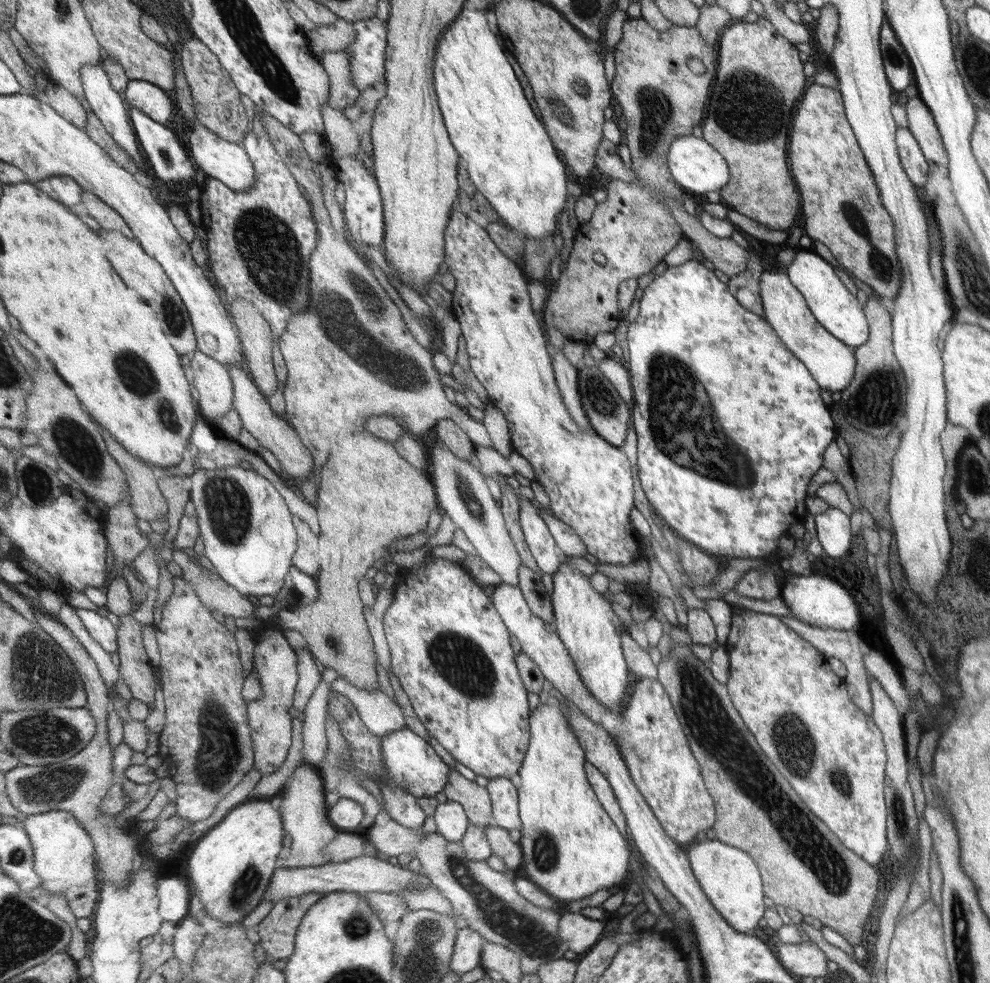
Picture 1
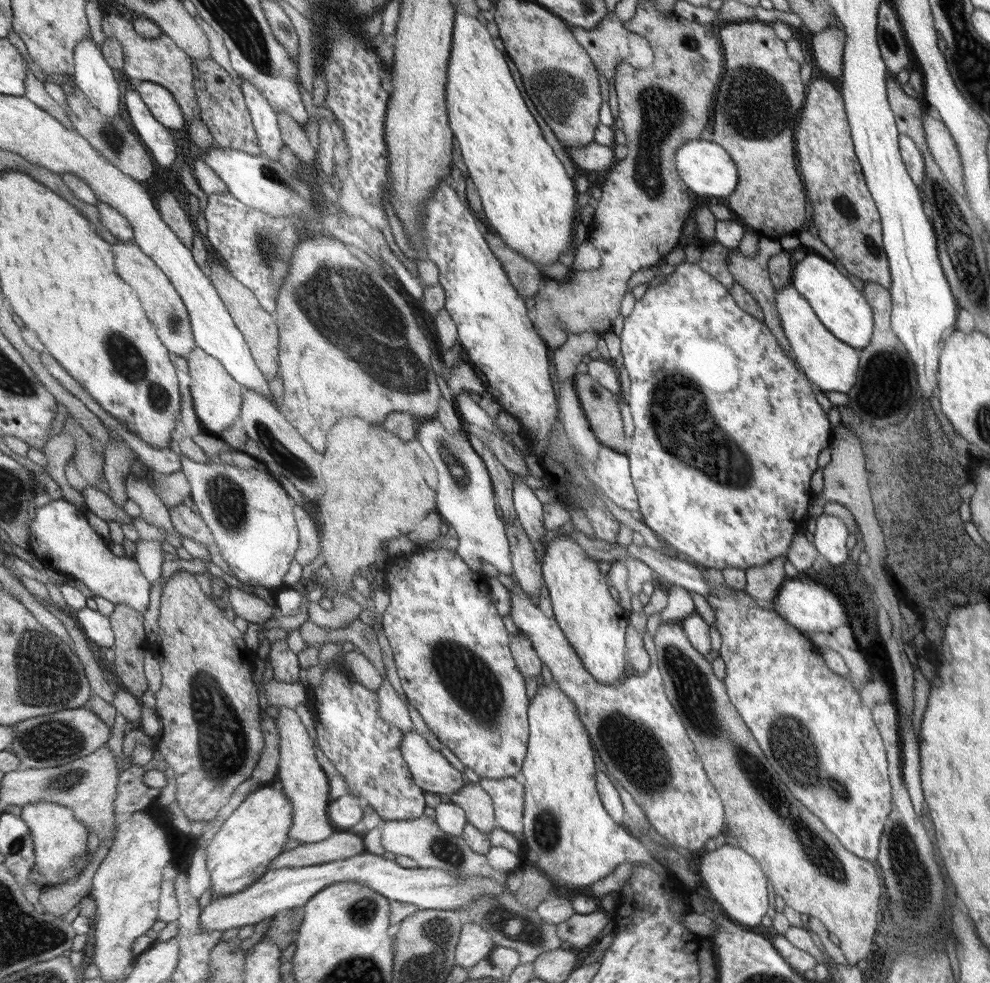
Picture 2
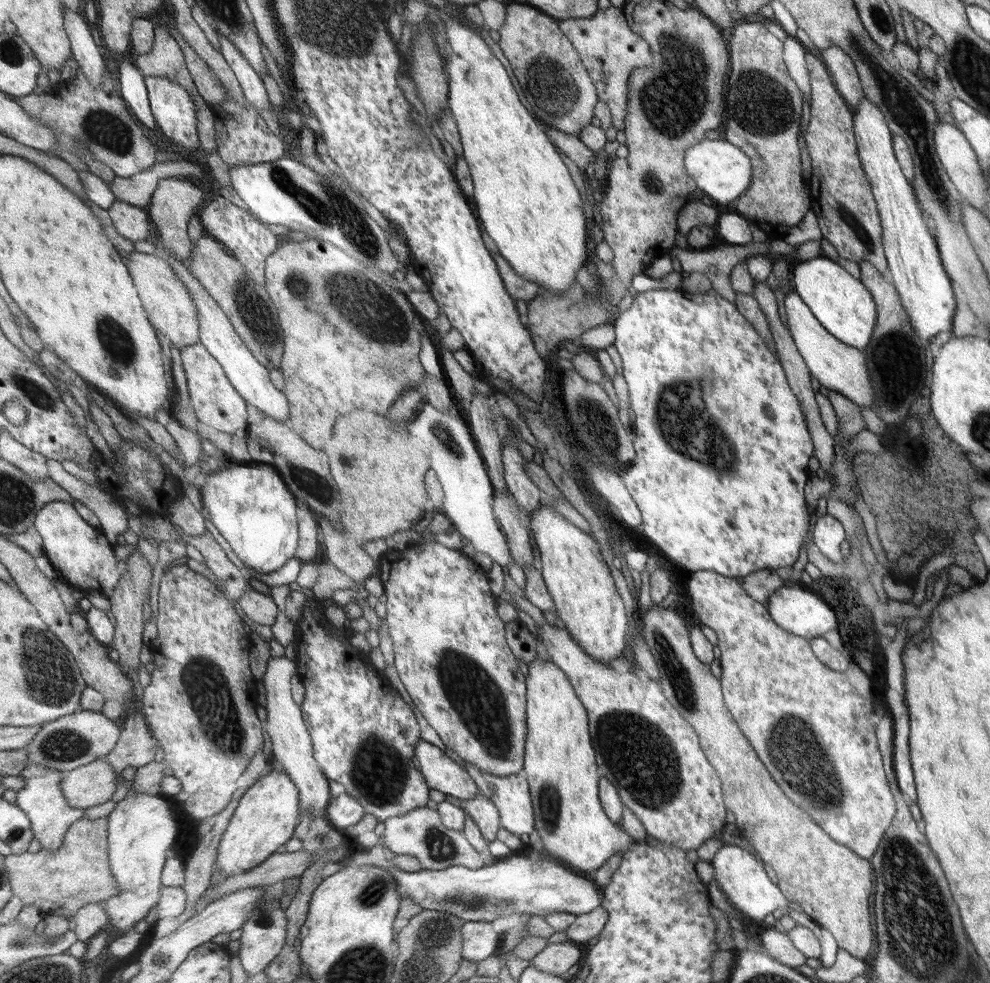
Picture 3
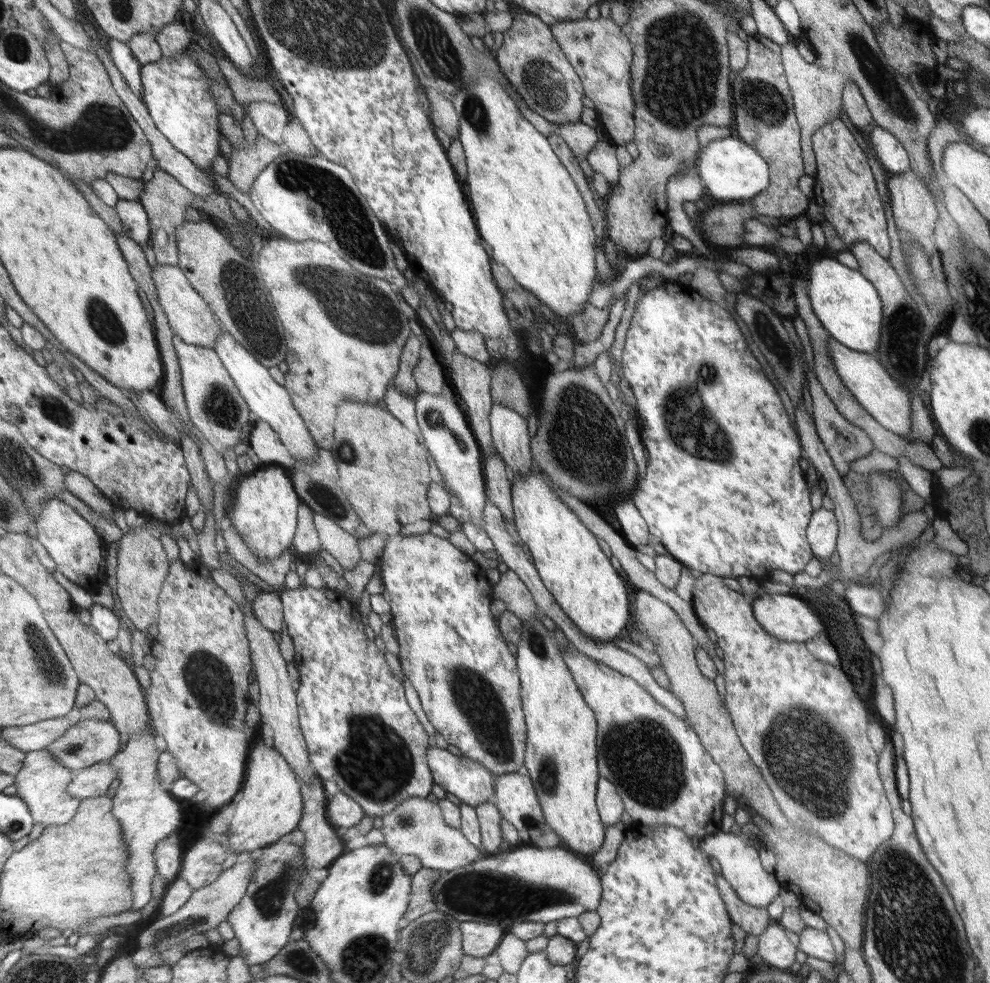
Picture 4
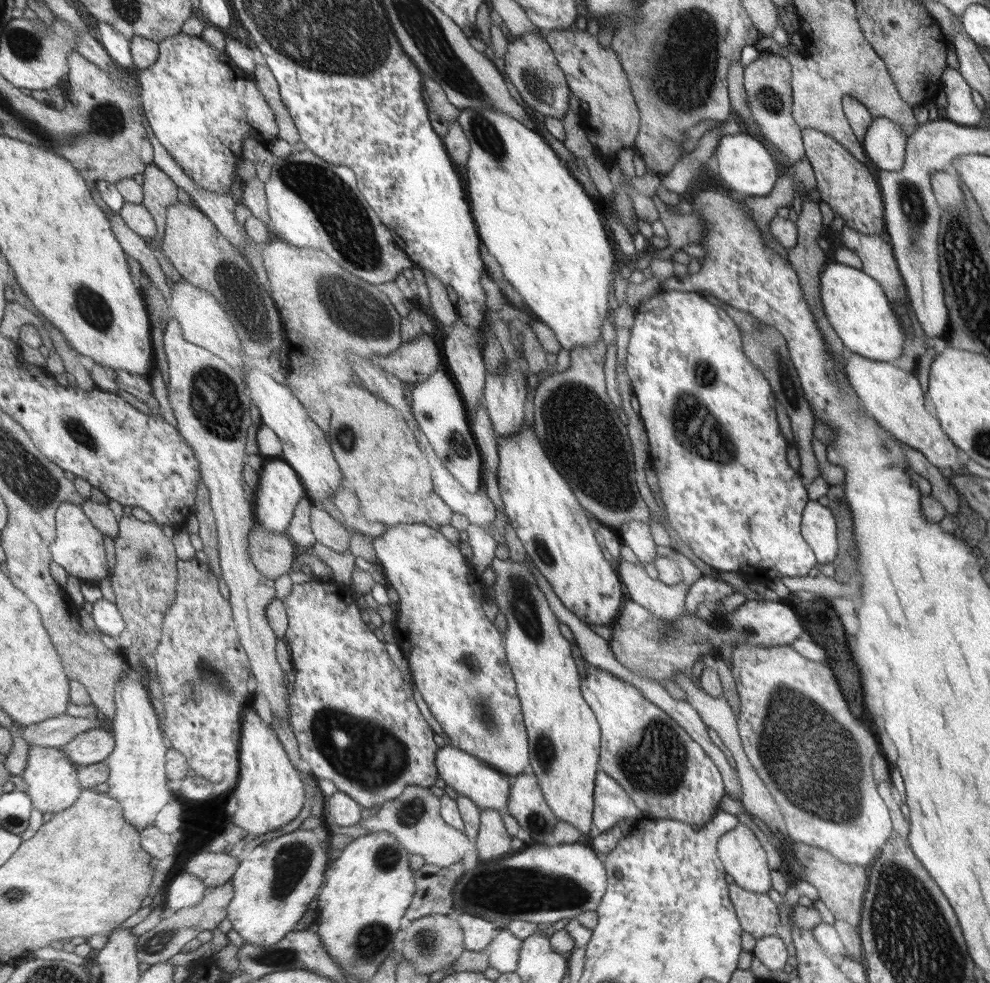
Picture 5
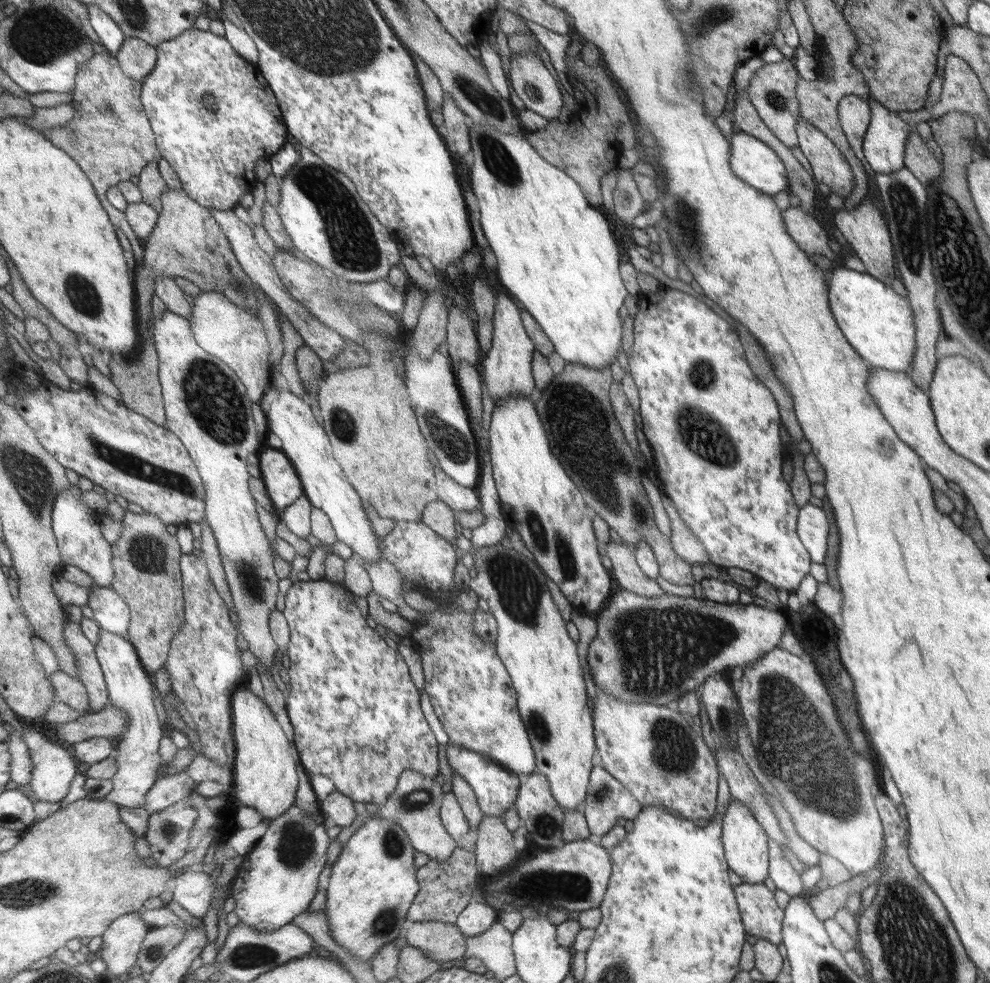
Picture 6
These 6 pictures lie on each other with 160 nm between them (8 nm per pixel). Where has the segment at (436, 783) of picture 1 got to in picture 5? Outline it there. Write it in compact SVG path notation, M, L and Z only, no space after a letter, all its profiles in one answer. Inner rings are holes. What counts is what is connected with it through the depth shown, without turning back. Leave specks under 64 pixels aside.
M449 744L439 749L436 753L437 770L439 778L458 795L469 798L471 802L477 804L483 810L499 810L505 812L507 798L510 795L511 778L503 775L493 768L488 767L482 759L475 758L474 755L467 754L466 751L459 750Z

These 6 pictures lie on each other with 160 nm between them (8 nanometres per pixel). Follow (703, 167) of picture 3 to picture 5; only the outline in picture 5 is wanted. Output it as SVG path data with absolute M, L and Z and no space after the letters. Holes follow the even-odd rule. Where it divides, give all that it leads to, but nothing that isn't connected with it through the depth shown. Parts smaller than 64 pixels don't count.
M744 131L739 134L721 136L714 156L718 164L719 178L717 180L733 192L739 192L742 197L769 194L781 171L777 161L762 142Z

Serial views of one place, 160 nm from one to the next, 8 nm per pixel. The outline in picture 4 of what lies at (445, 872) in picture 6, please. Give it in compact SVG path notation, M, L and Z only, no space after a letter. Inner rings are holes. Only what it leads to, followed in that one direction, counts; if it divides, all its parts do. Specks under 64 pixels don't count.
M421 867L411 875L411 901L410 909L406 911L408 921L419 916L437 911L433 904L432 886L439 880L440 871Z

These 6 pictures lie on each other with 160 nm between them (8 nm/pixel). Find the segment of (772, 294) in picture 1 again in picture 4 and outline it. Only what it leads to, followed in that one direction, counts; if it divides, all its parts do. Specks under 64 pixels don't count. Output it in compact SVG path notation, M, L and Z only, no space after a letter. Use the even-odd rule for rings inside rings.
M828 338L825 350L841 382L869 413L869 416L885 430L899 437L909 437L911 433L910 395L912 394L909 388L903 388L893 376L887 374L885 368L871 354L850 350L833 338Z

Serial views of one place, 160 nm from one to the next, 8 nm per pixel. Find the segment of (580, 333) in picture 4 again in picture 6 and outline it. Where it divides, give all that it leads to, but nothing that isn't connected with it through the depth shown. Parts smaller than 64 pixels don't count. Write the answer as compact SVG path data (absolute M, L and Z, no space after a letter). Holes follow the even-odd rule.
M567 363L561 373L553 376L550 389L535 394L535 410L549 448L581 492L586 505L617 533L622 542L633 548L638 542L644 542L656 558L658 573L663 580L675 586L692 586L691 565L675 554L669 540L653 526L651 506L639 479L641 471L638 462L625 444L621 428L609 406L609 386L609 367L591 369L577 363Z

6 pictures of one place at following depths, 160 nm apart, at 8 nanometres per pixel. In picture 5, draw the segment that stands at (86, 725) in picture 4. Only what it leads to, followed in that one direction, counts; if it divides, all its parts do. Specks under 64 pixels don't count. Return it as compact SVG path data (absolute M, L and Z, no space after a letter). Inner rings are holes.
M101 728L88 730L61 747L78 766L91 766L107 760L116 747L114 734Z

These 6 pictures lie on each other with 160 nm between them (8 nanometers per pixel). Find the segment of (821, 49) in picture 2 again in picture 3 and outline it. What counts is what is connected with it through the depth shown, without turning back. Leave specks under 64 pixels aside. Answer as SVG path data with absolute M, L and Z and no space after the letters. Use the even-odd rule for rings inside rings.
M828 46L821 52L823 62L827 63L839 94L850 103L852 109L858 108L862 87L859 85L858 74L851 59L836 46Z

